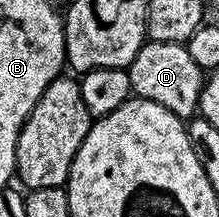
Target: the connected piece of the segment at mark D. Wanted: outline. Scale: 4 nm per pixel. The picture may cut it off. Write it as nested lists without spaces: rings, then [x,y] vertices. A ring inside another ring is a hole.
[[[149,41],[142,45],[128,70],[129,88],[136,96],[147,99],[151,103],[159,103],[167,107],[167,111],[182,119],[192,118],[198,112],[203,71],[195,63],[195,59],[191,59],[185,45]]]

